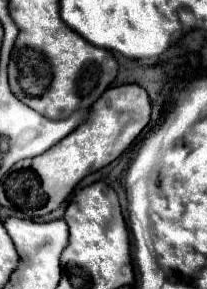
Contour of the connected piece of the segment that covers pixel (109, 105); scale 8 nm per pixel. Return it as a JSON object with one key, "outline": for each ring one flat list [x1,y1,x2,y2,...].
{"outline":[[133,83,107,89,99,97,99,101,91,105,87,119,75,131,71,131,67,137,63,137,59,143,55,143,39,157,31,159,31,169,39,175,41,187,47,193,49,201,47,205,41,205,37,209,23,209,23,213,27,217,41,217,57,209,85,175,109,165,133,143,133,139,149,123,149,115,151,115,149,95,141,85]]}

